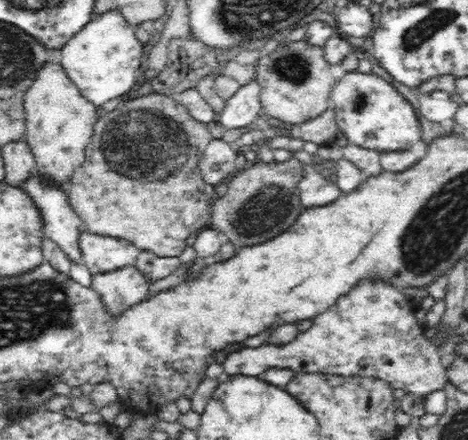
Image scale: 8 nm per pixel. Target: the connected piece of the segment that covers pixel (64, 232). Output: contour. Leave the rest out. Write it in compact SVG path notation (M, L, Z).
M37 169L28 175L28 178L23 182L22 189L29 194L33 207L36 208L40 219L42 219L44 236L60 245L64 252L68 253L72 262L80 262L79 234L82 230L82 223L80 218L72 211L68 194L66 194L66 190L62 188L60 182L51 176L47 176L47 174L40 173Z

